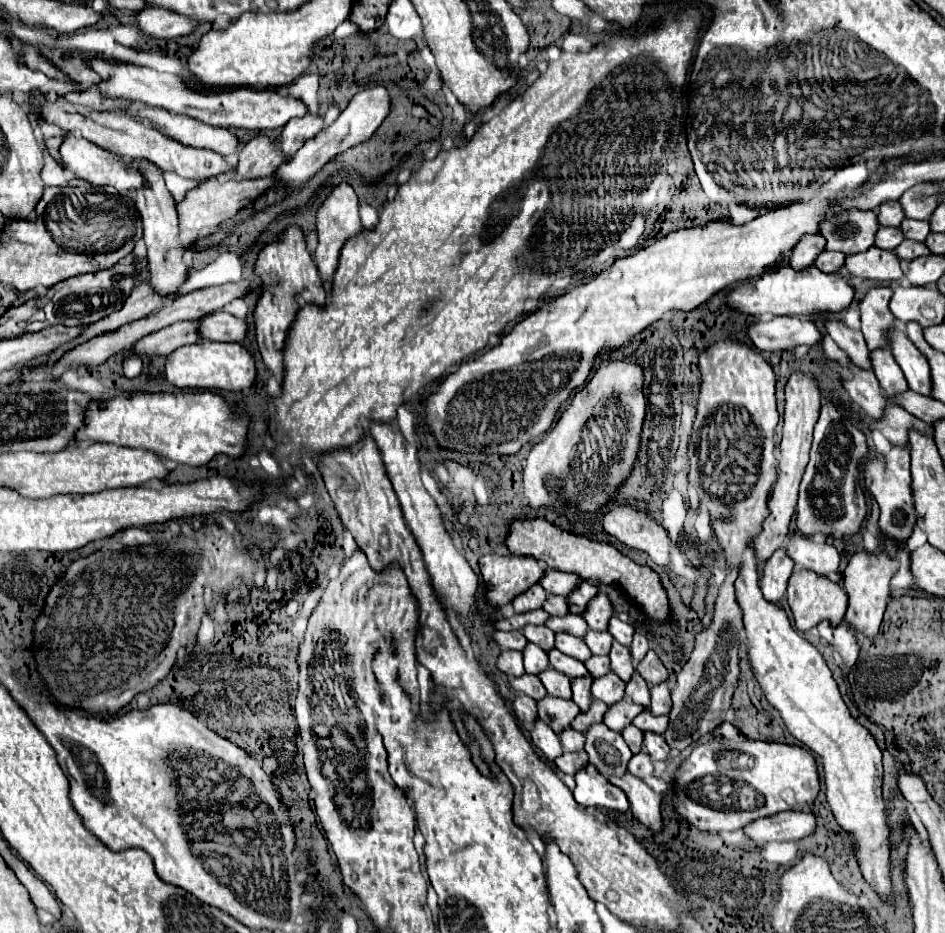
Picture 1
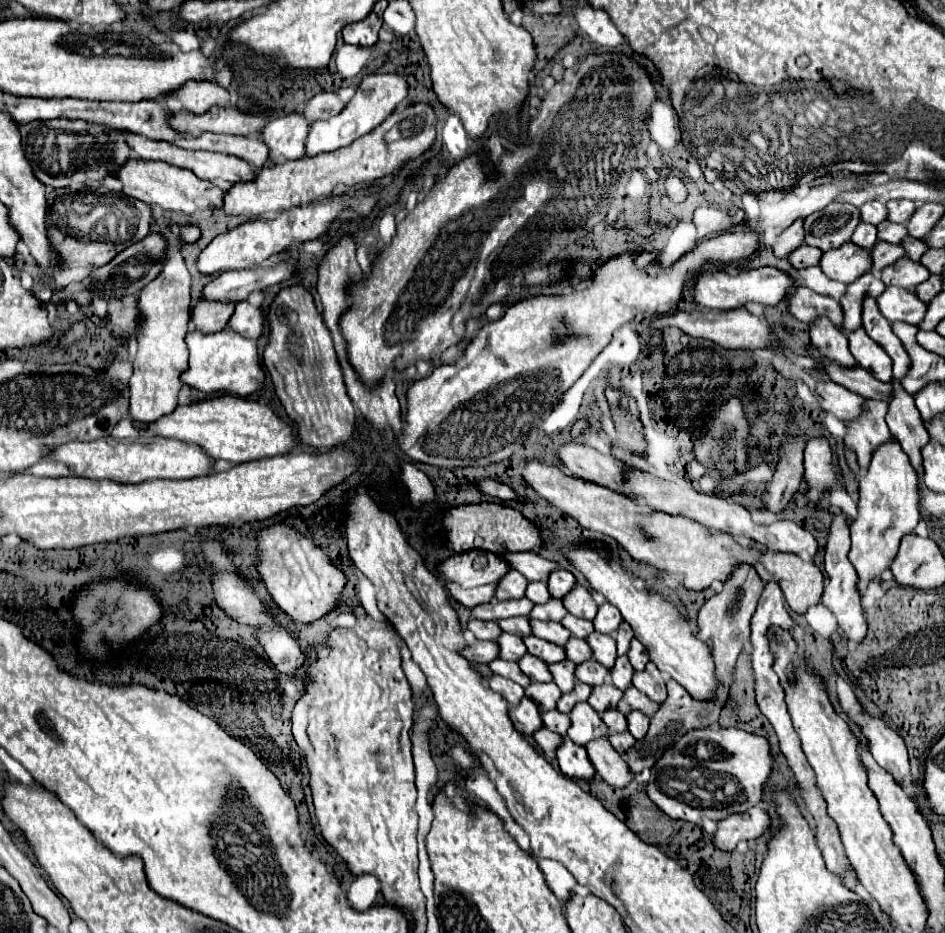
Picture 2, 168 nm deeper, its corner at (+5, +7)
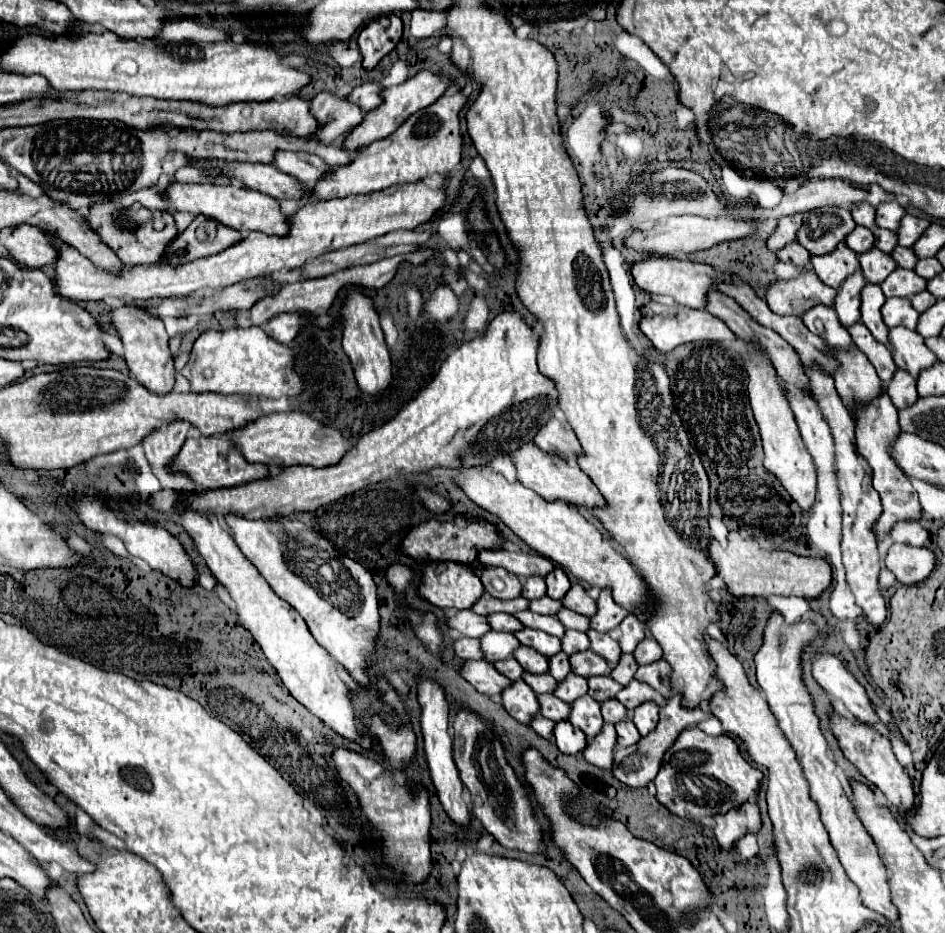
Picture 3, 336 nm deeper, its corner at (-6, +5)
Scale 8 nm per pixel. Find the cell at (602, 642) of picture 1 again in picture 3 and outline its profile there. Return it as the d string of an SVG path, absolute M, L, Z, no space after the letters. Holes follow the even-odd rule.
M560 609L556 613L558 621L566 627L566 629L578 629L578 631L588 631L588 617L580 615L580 613L574 613L574 611L568 611L568 609Z

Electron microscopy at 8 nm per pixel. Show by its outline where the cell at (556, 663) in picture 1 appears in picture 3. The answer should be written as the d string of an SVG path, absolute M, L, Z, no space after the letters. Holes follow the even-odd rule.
M520 629L520 631L514 631L514 637L522 643L522 645L528 645L532 649L536 649L538 653L550 657L554 655L556 651L560 651L560 639L544 633L544 631L536 631L536 629Z

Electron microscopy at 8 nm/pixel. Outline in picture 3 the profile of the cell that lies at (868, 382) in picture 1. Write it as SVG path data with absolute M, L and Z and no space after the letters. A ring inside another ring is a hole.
M818 305L808 309L802 315L804 325L818 337L822 337L830 347L850 347L852 341L848 337L848 331L842 323L838 323L836 311L828 305Z

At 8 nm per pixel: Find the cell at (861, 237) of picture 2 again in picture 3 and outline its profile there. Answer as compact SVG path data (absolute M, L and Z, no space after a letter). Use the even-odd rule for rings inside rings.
M856 227L852 231L852 235L848 235L848 239L844 239L846 247L850 247L852 251L856 251L858 255L864 253L864 251L870 251L874 247L874 235L868 227Z

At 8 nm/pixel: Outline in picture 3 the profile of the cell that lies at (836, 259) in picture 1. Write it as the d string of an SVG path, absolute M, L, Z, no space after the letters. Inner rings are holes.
M788 243L788 247L776 251L776 257L784 263L792 263L798 267L804 267L810 263L810 255L808 251L804 251L804 247L800 247L800 243Z

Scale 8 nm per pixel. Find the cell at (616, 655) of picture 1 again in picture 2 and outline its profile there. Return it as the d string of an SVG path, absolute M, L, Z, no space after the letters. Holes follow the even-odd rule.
M591 633L589 637L587 637L587 643L589 643L589 647L593 649L593 657L601 663L601 665L605 665L605 667L613 667L613 661L617 659L617 645L615 645L615 641L613 641L613 637L611 635L603 635L603 633Z

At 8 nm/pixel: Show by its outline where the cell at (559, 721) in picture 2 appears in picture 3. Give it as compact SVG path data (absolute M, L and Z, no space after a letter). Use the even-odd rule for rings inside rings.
M538 695L540 713L552 721L564 721L570 715L570 705L556 699L556 695Z

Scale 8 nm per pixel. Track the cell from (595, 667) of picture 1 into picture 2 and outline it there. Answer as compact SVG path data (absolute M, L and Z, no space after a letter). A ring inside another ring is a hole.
M571 637L565 645L565 653L567 653L567 659L571 659L573 663L581 663L581 661L589 661L593 657L593 651L589 649L589 643L585 639L577 639L577 637Z

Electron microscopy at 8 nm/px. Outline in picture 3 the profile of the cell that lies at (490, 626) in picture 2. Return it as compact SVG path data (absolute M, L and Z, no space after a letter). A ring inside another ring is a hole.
M462 609L462 611L454 611L446 617L446 625L456 629L458 633L462 633L464 637L482 637L486 631L490 631L490 625L486 621L486 617L476 615L472 609Z

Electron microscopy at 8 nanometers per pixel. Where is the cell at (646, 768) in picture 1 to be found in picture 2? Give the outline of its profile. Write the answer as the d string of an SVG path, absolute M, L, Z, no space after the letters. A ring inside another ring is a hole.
M625 731L625 733L613 733L613 735L609 737L609 741L611 741L613 749L615 749L619 755L625 755L625 753L635 745L635 737L631 737L629 731Z

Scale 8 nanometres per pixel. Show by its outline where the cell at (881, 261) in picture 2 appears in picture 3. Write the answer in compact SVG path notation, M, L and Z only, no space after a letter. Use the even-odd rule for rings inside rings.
M872 247L870 251L858 255L858 259L860 259L862 275L868 283L882 283L896 269L896 263L892 263L890 255L882 253L876 247Z

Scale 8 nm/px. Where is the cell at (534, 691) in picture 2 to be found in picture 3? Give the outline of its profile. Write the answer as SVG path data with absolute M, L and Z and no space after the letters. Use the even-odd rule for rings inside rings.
M524 673L524 681L534 689L536 695L542 695L542 693L554 693L556 689L556 679L552 679L550 673L544 673L544 675L532 675L532 673Z

